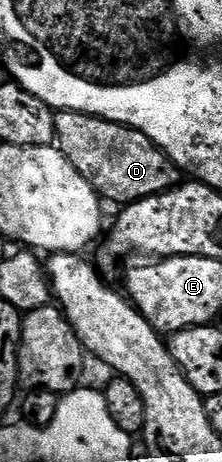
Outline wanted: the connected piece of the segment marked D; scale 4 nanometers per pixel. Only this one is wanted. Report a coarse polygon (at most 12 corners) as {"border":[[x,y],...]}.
{"border":[[55,117],[59,151],[96,189],[143,200],[180,165],[136,128]]}

